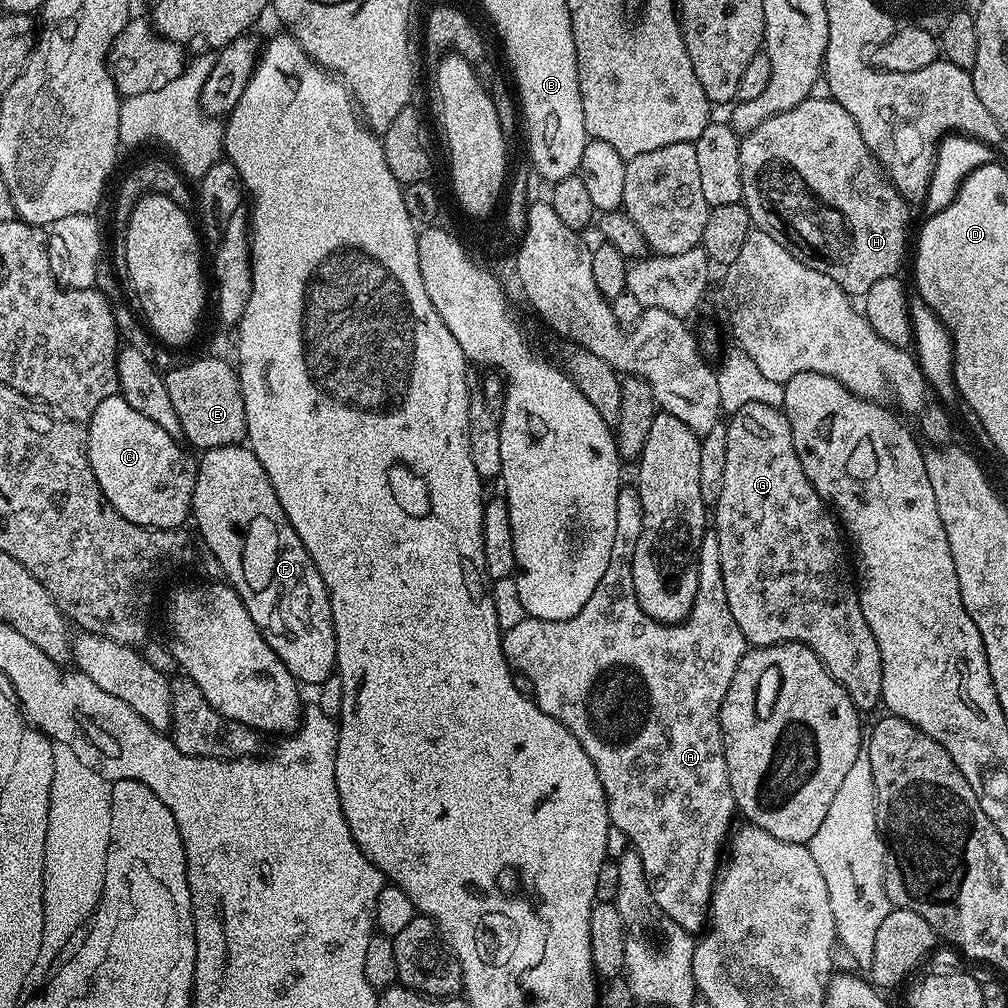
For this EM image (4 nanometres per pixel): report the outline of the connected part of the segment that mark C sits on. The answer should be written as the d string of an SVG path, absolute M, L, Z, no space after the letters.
M119 394L106 398L106 402L94 410L86 431L94 478L98 478L108 505L118 510L122 518L143 528L173 530L179 529L184 519L189 519L197 461L188 457L189 449L177 437L166 434L162 426L138 414Z

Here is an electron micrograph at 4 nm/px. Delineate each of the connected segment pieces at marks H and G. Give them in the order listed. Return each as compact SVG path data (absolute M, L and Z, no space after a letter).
M809 98L782 114L774 114L770 118L766 118L766 122L762 122L762 126L758 126L741 139L740 161L742 162L742 194L744 195L742 203L747 208L753 225L759 231L770 234L770 238L774 238L774 242L778 242L778 246L782 246L787 252L797 256L806 266L834 278L834 282L838 282L840 289L847 292L849 297L863 297L864 293L870 290L870 286L874 286L874 282L878 282L878 278L894 276L901 271L899 268L904 264L904 251L907 248L909 251L910 248L908 227L912 224L913 209L893 186L888 175L884 173L884 168L866 146L854 118L850 118L850 114L846 114L846 110L842 110L842 106L837 100Z
M750 402L731 413L727 417L726 423L728 425L726 430L726 470L722 473L722 494L718 494L718 502L714 505L714 531L718 538L722 586L726 586L726 602L730 602L730 614L734 614L734 622L738 622L745 641L757 648L789 642L805 644L807 648L818 654L818 658L830 670L832 677L847 690L854 706L861 714L868 714L876 707L879 709L884 698L882 694L882 654L878 650L878 642L874 638L870 626L866 626L866 618L862 618L860 593L854 583L853 573L852 576L848 573L848 560L844 557L845 541L842 539L841 525L806 478L806 470L802 470L802 462L798 462L798 454L794 450L794 438L790 434L790 422L787 416L777 405Z

